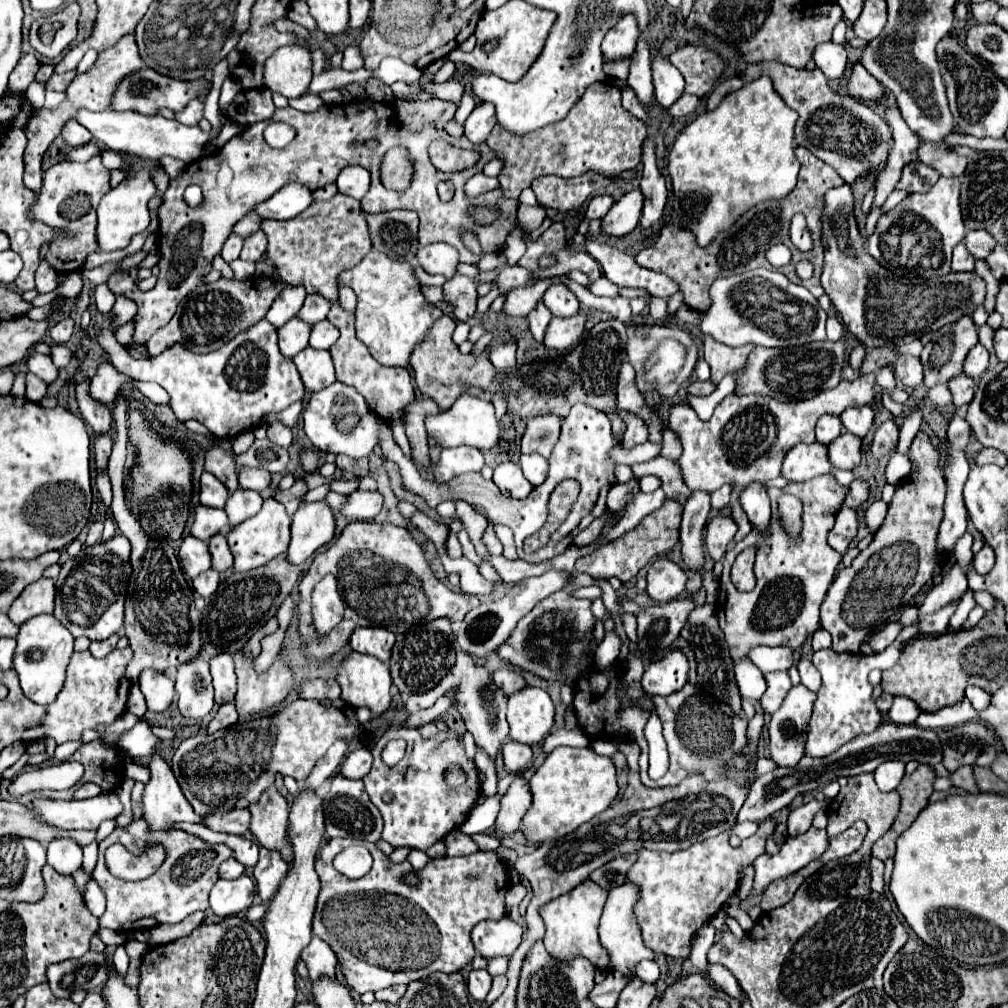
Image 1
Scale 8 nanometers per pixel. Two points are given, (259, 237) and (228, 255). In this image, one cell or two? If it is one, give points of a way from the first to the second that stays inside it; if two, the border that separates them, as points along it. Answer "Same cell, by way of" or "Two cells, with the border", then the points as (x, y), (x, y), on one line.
Two cells, with the border (239, 258), (243, 247), (244, 238)

